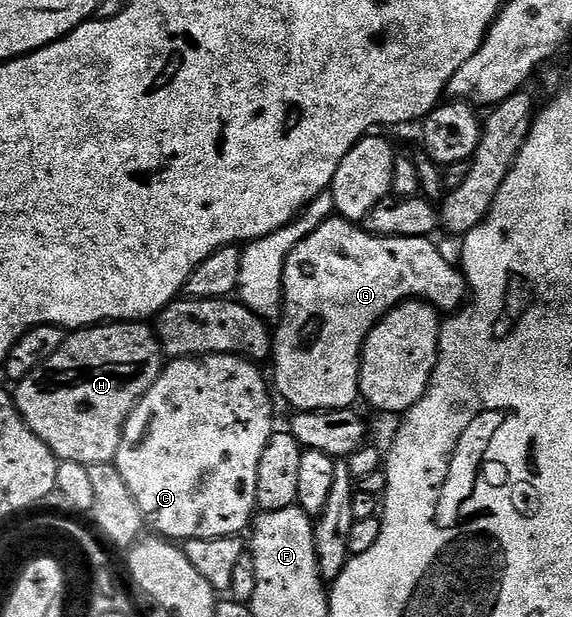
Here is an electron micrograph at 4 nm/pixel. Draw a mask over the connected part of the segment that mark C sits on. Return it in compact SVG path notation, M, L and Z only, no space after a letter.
M215 354L209 356L186 356L183 360L170 359L164 365L157 381L143 394L141 401L131 410L127 422L123 426L123 434L117 451L116 466L119 474L123 474L123 482L127 482L127 490L131 490L131 498L139 502L139 510L143 514L146 525L154 528L158 537L170 542L184 542L195 538L223 538L224 536L241 536L250 527L257 506L257 475L259 474L259 458L263 458L263 446L271 438L275 430L273 424L273 400L269 397L271 384L260 372L258 365L252 360L244 360L242 356L231 354Z

